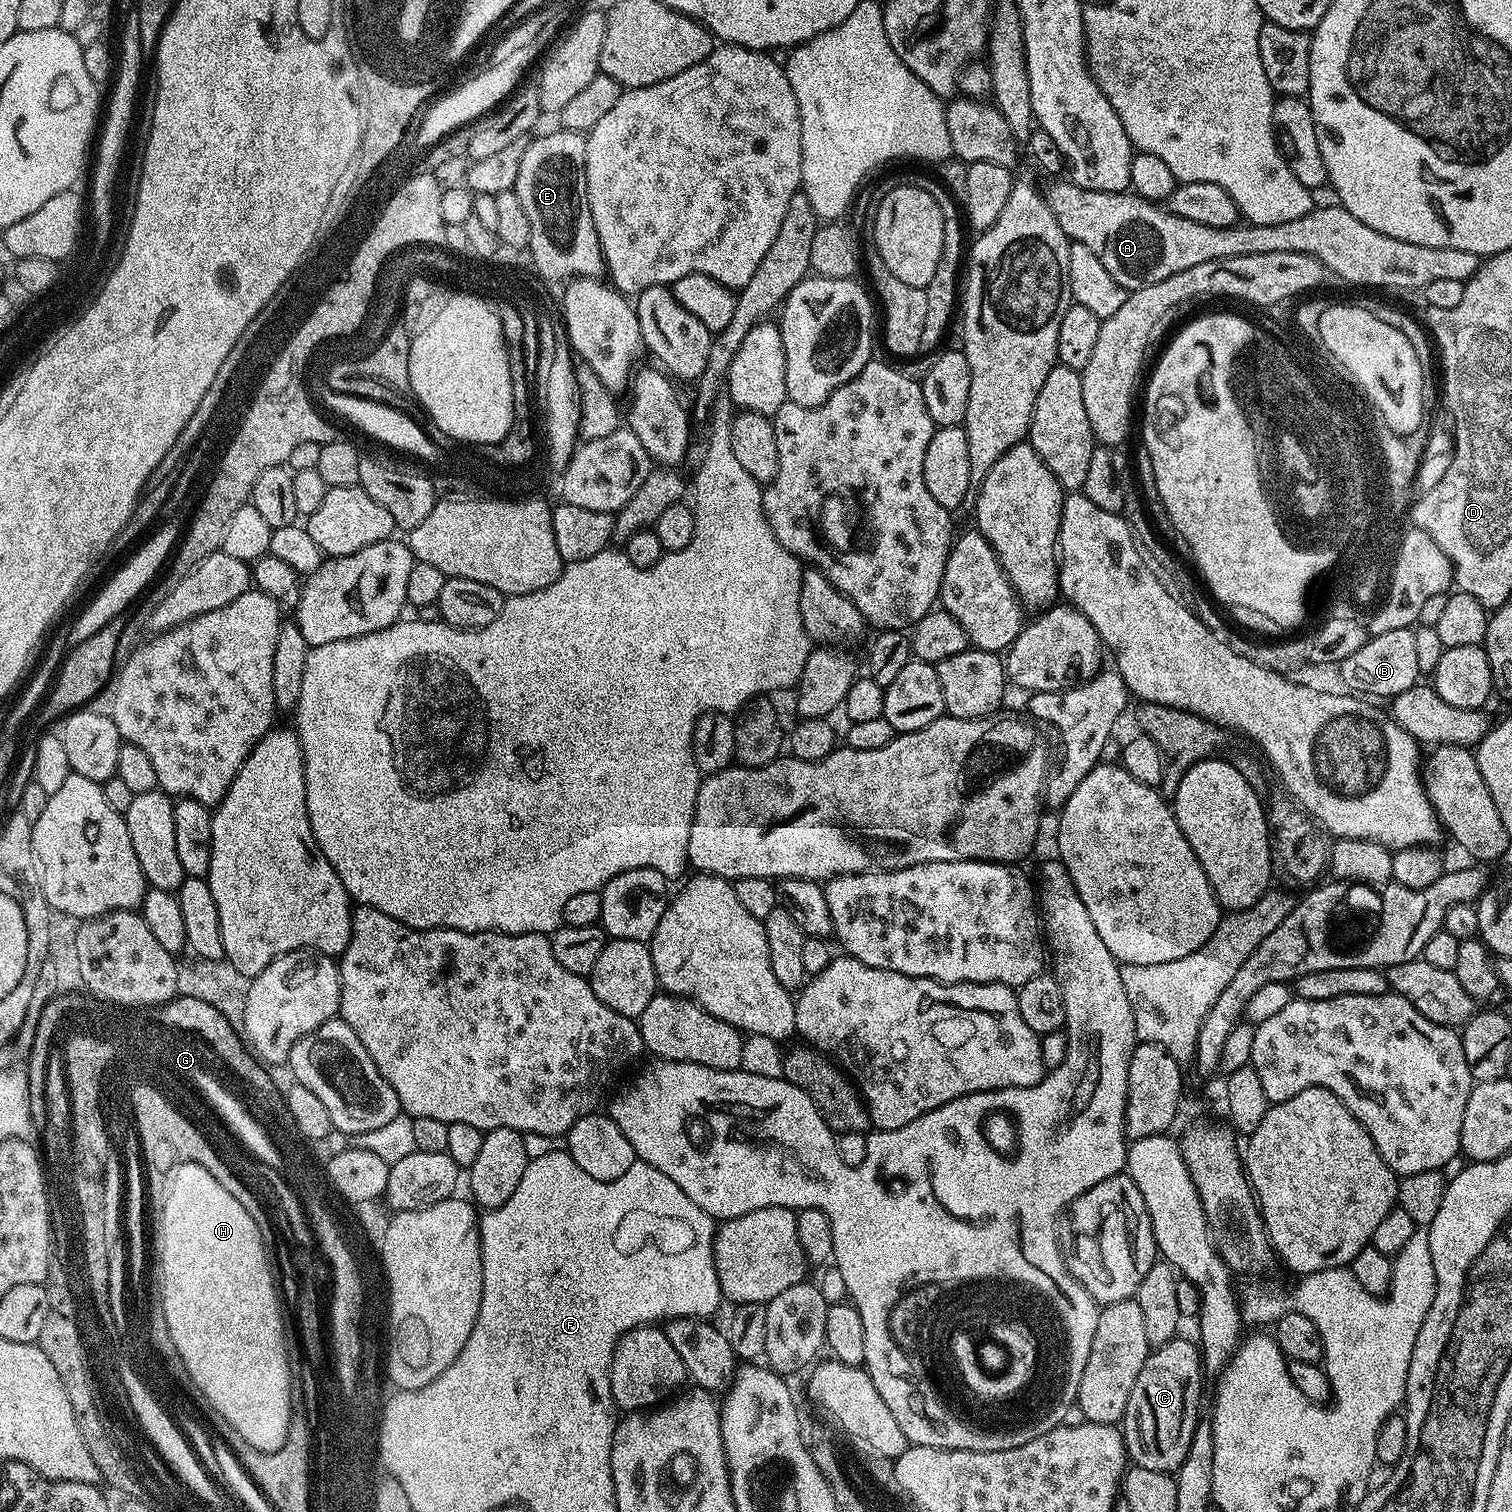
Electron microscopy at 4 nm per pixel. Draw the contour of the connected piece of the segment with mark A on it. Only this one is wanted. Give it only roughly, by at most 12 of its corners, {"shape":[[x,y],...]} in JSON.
{"shape":[[1047,189],[1058,226],[1126,290],[1201,262],[1310,254],[1368,288],[1464,282],[1470,250],[1350,210],[1202,226],[1135,194]]}

